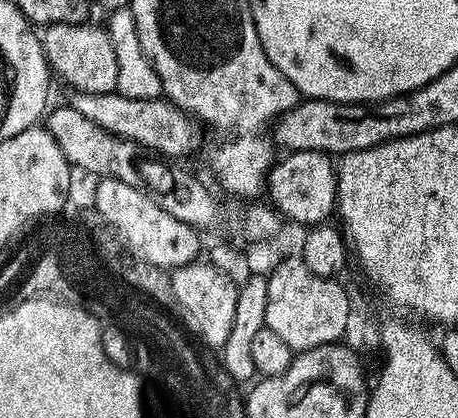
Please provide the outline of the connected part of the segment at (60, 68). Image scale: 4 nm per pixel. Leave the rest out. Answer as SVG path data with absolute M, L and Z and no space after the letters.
M91 22L79 25L53 24L41 32L47 67L56 77L68 84L68 89L89 94L116 91L118 86L117 56L113 52L106 27L94 28Z

